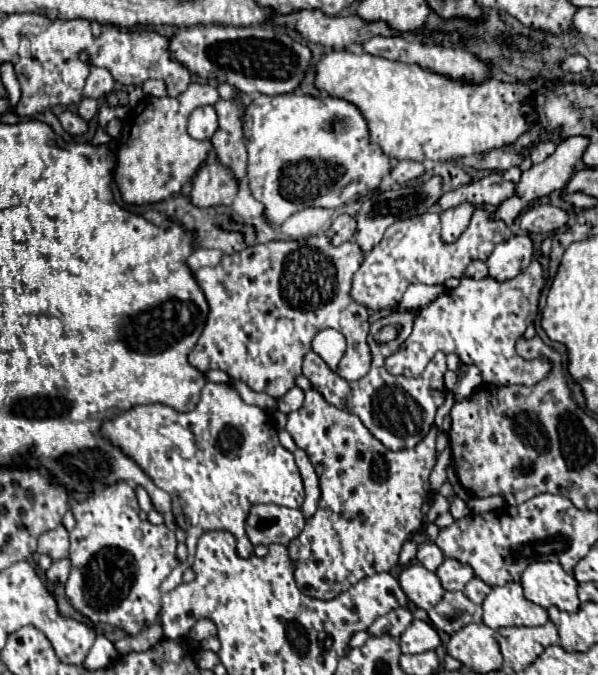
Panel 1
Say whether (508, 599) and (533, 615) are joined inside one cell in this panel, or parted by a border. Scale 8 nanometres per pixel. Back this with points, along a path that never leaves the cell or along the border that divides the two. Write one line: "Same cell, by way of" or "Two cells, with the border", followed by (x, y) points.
Same cell, by way of (521, 607)

